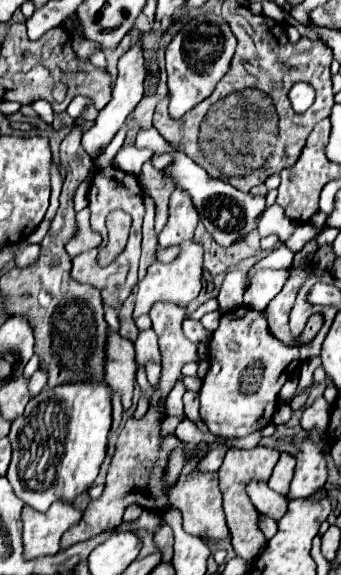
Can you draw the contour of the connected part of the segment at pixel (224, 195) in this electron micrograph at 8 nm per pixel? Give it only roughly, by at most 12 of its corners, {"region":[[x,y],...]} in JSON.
{"region":[[156,128],[136,148],[176,156],[166,176],[192,196],[220,246],[246,240],[266,210],[264,196],[212,178],[168,146]]}

